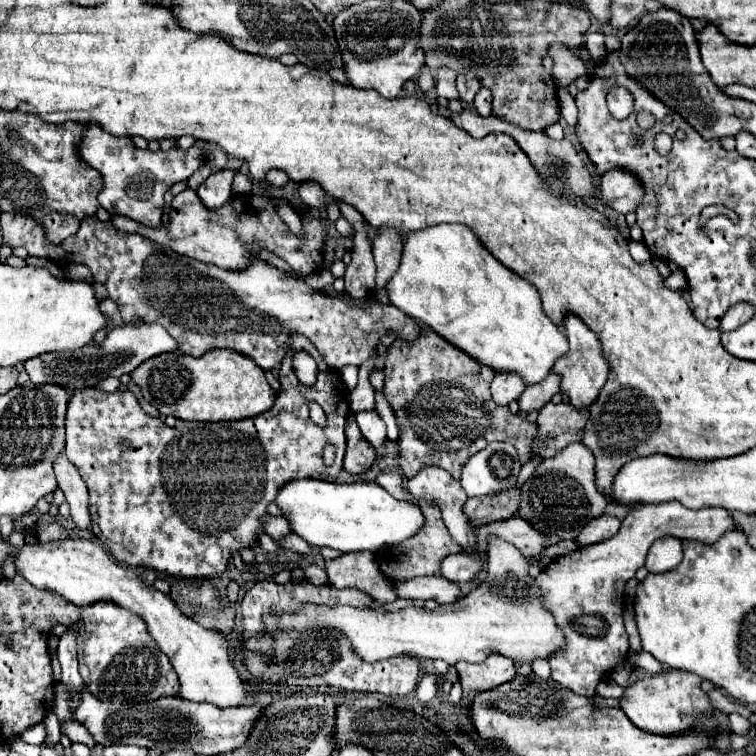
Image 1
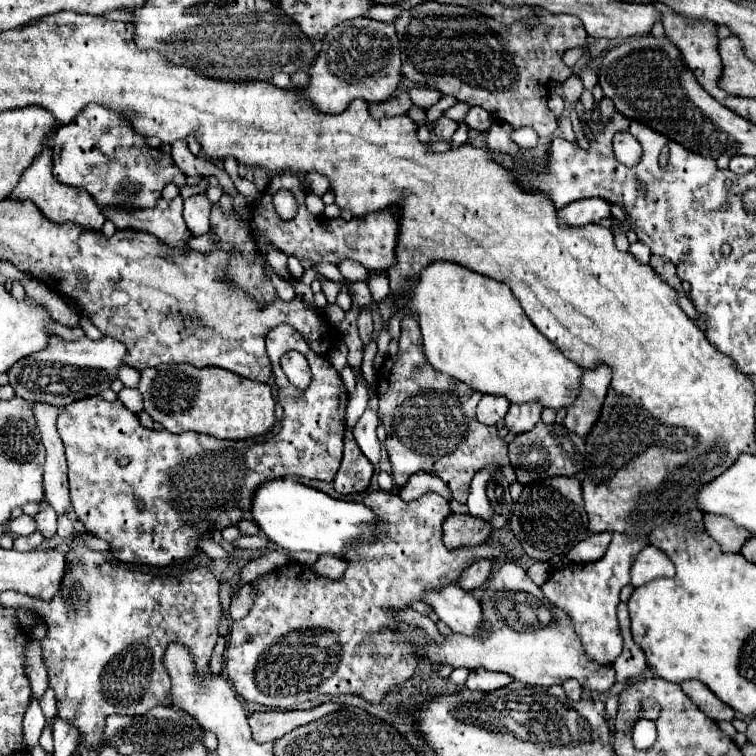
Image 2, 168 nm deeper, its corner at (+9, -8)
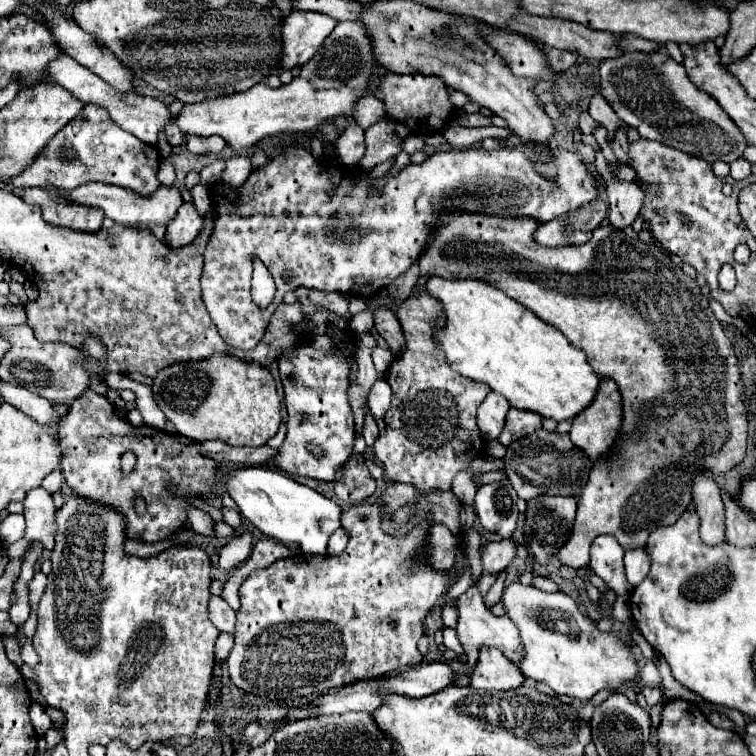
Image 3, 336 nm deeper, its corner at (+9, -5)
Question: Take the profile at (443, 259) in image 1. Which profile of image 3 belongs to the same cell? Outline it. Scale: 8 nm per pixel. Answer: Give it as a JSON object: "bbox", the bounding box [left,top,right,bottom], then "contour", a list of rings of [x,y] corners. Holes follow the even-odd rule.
{"bbox":[426,278,600,422],"contour":[[[430,278],[426,282],[426,290],[444,304],[446,326],[436,328],[434,336],[440,342],[450,366],[458,374],[488,384],[494,392],[502,394],[512,408],[532,410],[542,418],[552,418],[556,422],[572,420],[592,404],[600,386],[600,376],[588,364],[584,350],[568,344],[566,336],[558,328],[544,324],[532,310],[526,310],[502,290],[496,290],[492,284],[484,284],[480,280]]]}

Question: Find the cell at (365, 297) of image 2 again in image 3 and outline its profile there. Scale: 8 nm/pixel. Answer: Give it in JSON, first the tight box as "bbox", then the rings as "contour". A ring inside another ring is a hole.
{"bbox":[376,310,404,358],"contour":[[[376,310],[376,332],[386,340],[390,352],[394,358],[400,356],[400,352],[404,352],[404,332],[402,326],[396,318],[396,314],[392,310]]]}

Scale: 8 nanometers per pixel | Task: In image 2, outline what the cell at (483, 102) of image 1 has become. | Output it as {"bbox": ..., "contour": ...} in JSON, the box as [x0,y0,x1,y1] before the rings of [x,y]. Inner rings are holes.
{"bbox":[464,107,492,133],"contour":[[[470,107],[468,113],[466,113],[466,117],[464,117],[464,121],[466,121],[466,125],[470,129],[476,129],[476,131],[484,133],[490,127],[492,117],[482,107]]]}

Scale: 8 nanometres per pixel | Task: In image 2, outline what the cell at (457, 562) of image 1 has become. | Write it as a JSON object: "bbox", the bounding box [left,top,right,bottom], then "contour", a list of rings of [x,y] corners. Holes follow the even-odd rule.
{"bbox":[458,559,494,591],"contour":[[[486,559],[476,561],[476,563],[472,563],[468,569],[464,569],[462,577],[458,579],[458,585],[460,585],[462,589],[466,589],[466,591],[478,589],[480,585],[486,583],[486,579],[488,579],[488,575],[490,575],[492,569],[494,569],[492,561],[486,561]],[[486,567],[488,567],[488,571],[486,571]]]}

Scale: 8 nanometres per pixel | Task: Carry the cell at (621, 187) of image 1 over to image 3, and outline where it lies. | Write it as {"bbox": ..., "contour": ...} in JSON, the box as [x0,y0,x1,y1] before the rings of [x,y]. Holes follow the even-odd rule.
{"bbox":[534,200,606,248],"contour":[[[592,200],[578,210],[566,214],[566,218],[556,218],[540,224],[534,232],[534,240],[540,246],[560,248],[584,244],[592,238],[592,230],[606,218],[606,204],[602,200]]]}

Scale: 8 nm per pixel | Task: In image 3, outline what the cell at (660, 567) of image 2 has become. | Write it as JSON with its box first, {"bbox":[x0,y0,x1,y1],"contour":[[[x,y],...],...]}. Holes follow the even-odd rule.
{"bbox":[624,548,650,586],"contour":[[[638,548],[638,550],[628,550],[624,554],[624,570],[626,570],[626,578],[632,586],[638,586],[648,570],[650,570],[650,558],[646,554],[646,550]]]}

